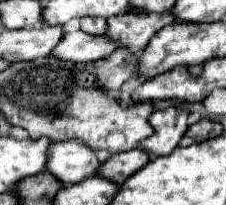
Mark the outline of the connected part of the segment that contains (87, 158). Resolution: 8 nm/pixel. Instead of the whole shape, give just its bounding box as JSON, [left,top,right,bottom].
[45,141,99,185]

